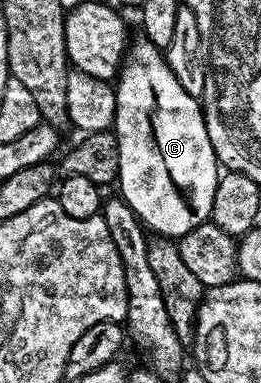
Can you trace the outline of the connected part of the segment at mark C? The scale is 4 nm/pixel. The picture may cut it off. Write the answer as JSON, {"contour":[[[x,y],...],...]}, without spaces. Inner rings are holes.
{"contour":[[[147,37],[130,39],[117,75],[113,133],[121,152],[118,193],[127,201],[129,208],[133,208],[135,215],[152,235],[178,240],[210,219],[213,192],[219,183],[221,167],[209,140],[200,99],[189,96],[189,92],[181,88],[177,76],[173,76],[169,68],[164,51],[154,46]]]}

